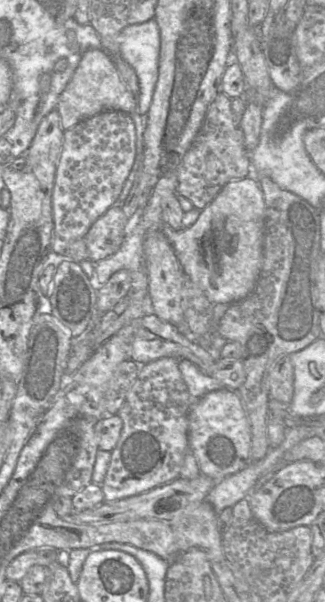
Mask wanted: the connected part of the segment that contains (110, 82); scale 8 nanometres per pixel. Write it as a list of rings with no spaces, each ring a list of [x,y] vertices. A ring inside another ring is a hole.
[[[90,49],[83,53],[73,77],[59,97],[56,107],[64,131],[102,111],[122,111],[127,114],[137,109],[137,96],[125,85],[114,65],[112,56],[104,49]]]

